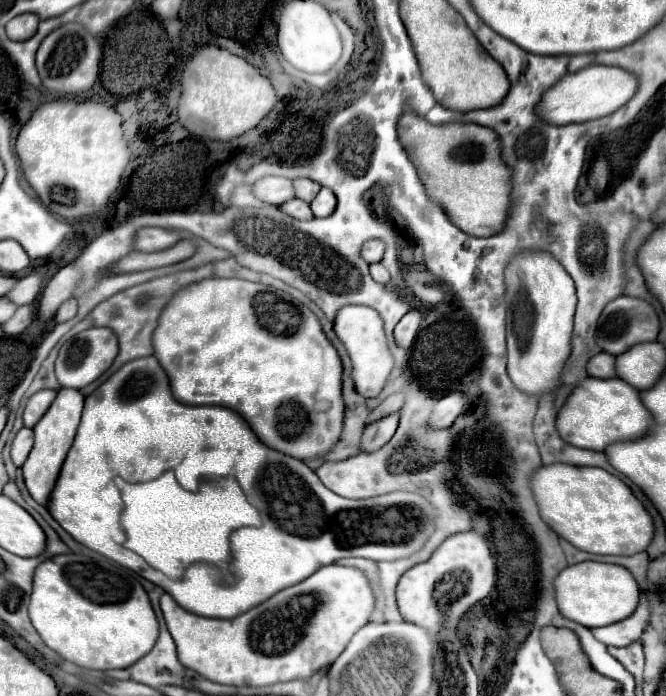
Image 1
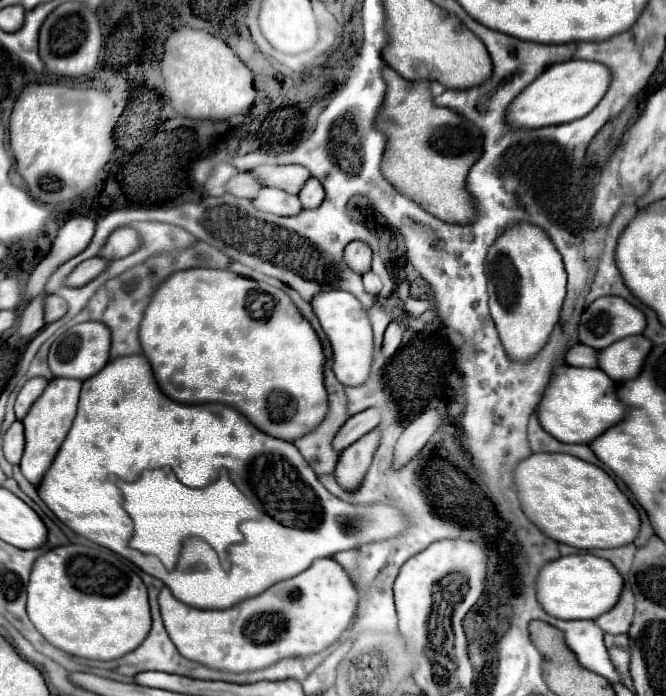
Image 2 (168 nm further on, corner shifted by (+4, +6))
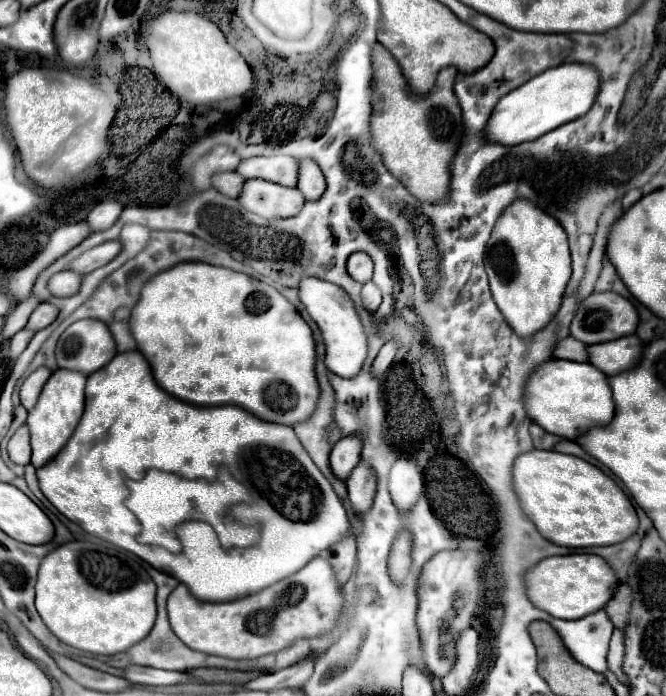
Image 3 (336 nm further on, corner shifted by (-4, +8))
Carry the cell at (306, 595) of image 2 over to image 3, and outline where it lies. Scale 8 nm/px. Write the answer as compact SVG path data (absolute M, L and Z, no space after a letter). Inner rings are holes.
M316 557L296 575L260 593L228 603L202 603L180 583L168 597L168 615L172 631L194 651L228 659L258 659L278 653L298 639L328 635L342 615L344 603L346 597L332 565Z

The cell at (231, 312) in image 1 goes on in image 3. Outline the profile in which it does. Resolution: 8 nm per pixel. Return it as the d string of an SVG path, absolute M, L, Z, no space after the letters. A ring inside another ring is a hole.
M180 263L168 271L162 271L154 275L140 293L140 301L132 309L132 335L138 343L138 351L148 359L156 383L176 399L182 399L192 405L238 405L252 415L260 417L262 421L272 421L280 425L296 425L300 421L306 421L316 411L316 401L320 397L320 385L316 385L316 373L312 373L312 365L316 365L316 343L312 337L312 329L308 323L300 317L300 313L294 309L286 297L276 291L274 287L248 277L246 273L238 273L226 267L216 267L208 263Z

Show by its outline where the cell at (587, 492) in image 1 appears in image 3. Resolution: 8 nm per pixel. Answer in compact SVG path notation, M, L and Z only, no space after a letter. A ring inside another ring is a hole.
M528 451L514 461L514 491L524 513L538 527L540 535L562 547L616 545L638 529L638 515L628 495L612 477L596 465L562 455L558 451Z

